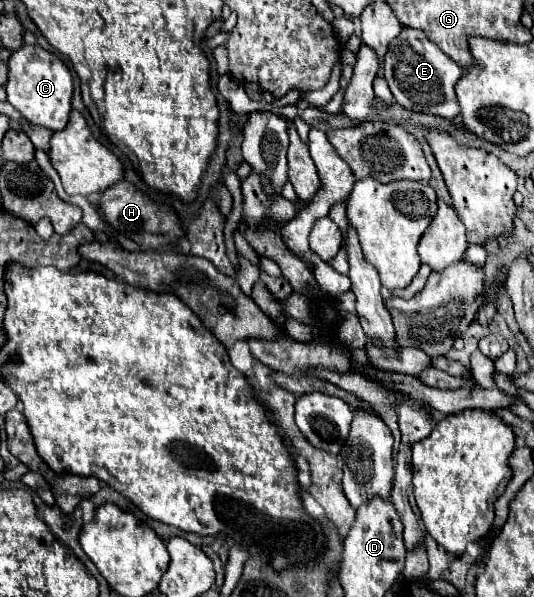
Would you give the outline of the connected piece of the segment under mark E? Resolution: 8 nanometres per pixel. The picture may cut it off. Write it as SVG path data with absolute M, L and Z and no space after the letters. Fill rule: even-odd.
M403 27L403 31L391 43L389 53L385 55L383 71L389 89L401 107L417 113L441 115L447 119L453 119L461 113L455 97L455 83L461 79L463 69L451 57L447 57L435 43L431 43L423 31Z

